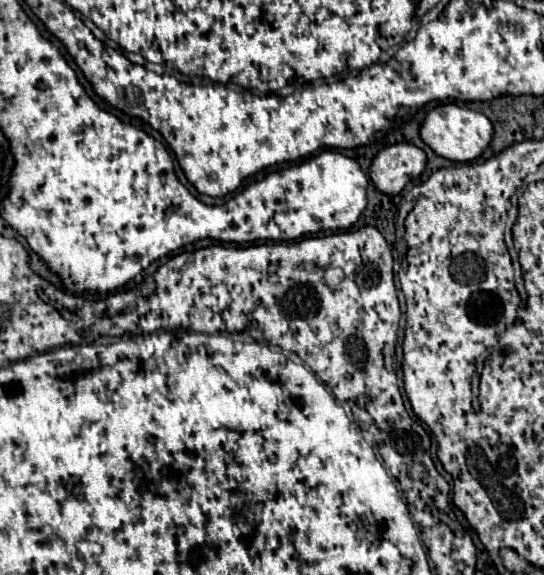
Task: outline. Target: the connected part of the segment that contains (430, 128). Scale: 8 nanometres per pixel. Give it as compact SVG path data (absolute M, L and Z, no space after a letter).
M454 103L432 109L426 115L424 125L420 129L420 137L428 147L432 147L436 155L446 157L450 161L462 161L462 163L478 159L484 153L484 149L490 145L492 135L494 135L494 125L486 115L466 107L458 107Z

